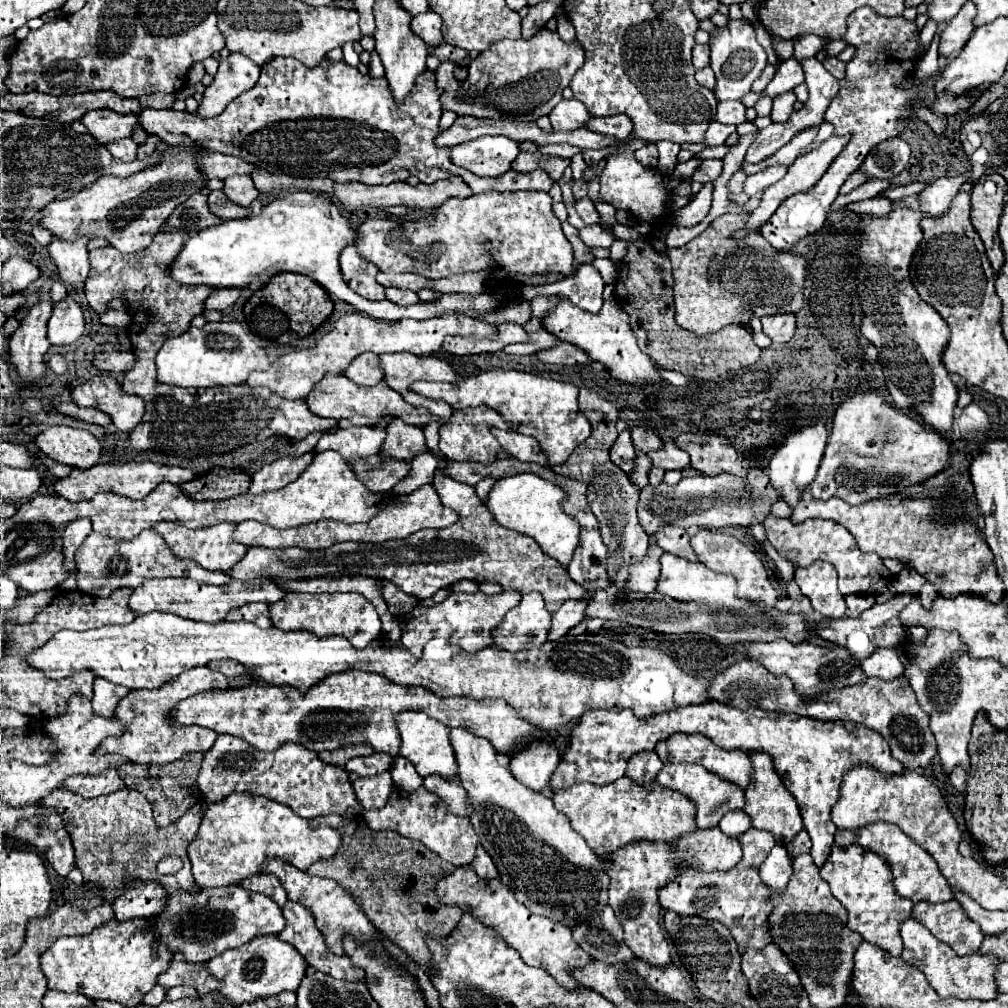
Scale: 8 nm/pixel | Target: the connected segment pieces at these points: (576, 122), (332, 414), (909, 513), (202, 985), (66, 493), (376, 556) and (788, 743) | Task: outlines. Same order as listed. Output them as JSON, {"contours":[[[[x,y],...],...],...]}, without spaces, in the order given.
{"contours":[[[[570,98],[570,100],[560,100],[552,108],[548,118],[554,130],[574,130],[574,128],[582,128],[584,122],[590,118],[590,114],[580,100]]],[[[326,374],[306,396],[306,404],[308,404],[310,412],[316,416],[334,418],[334,420],[348,418],[356,426],[376,426],[376,422],[380,420],[382,414],[394,414],[396,418],[402,418],[404,422],[416,424],[416,426],[424,426],[426,422],[432,420],[432,416],[424,408],[414,408],[414,406],[406,404],[404,398],[396,390],[386,386],[384,382],[368,388],[368,386],[358,386],[358,384],[350,382],[342,374]]],[[[804,494],[802,502],[792,510],[790,520],[800,524],[808,518],[832,520],[844,526],[854,538],[862,552],[876,552],[882,558],[900,560],[904,566],[920,572],[934,586],[944,582],[970,580],[978,574],[996,574],[992,550],[982,540],[982,534],[966,522],[956,522],[952,526],[942,526],[932,520],[934,508],[932,500],[904,500],[898,506],[884,504],[884,498],[864,502],[860,506],[850,506],[840,498],[830,498],[828,502],[816,502]]],[[[176,954],[170,962],[170,968],[158,976],[158,986],[192,986],[200,996],[214,992],[220,986],[220,980],[212,978],[204,964],[188,964],[180,954]]],[[[116,462],[116,464],[96,464],[90,470],[78,470],[72,468],[70,476],[56,480],[56,492],[62,498],[68,498],[72,502],[80,502],[80,500],[88,500],[98,492],[114,492],[132,500],[144,498],[146,494],[150,494],[160,482],[170,482],[170,484],[184,484],[184,482],[192,482],[198,474],[190,468],[178,468],[178,466],[160,466],[154,462]]],[[[438,464],[438,474],[432,480],[441,503],[458,513],[460,520],[448,528],[426,528],[404,540],[390,540],[382,544],[342,542],[328,550],[302,550],[302,548],[262,548],[254,546],[248,554],[230,570],[234,580],[254,578],[314,578],[336,574],[362,574],[376,576],[392,582],[398,590],[416,596],[420,600],[432,598],[440,588],[450,588],[462,578],[480,582],[498,582],[504,590],[518,590],[520,594],[540,592],[548,612],[556,612],[566,600],[582,600],[588,592],[568,576],[568,570],[544,554],[534,538],[518,534],[510,528],[500,526],[490,510],[476,498],[476,492],[468,484],[460,484],[440,470],[446,464]]],[[[722,702],[692,704],[668,714],[656,714],[648,718],[636,718],[630,710],[608,712],[592,710],[584,714],[578,726],[572,730],[570,748],[566,750],[562,762],[558,764],[552,790],[570,788],[578,782],[610,784],[626,774],[628,758],[642,750],[654,750],[656,744],[676,732],[684,734],[704,734],[716,746],[724,750],[744,750],[744,752],[764,752],[772,758],[774,770],[782,778],[784,786],[796,798],[800,814],[804,818],[804,828],[812,838],[810,856],[818,868],[824,866],[832,852],[836,826],[830,820],[830,808],[838,798],[838,788],[842,774],[856,764],[870,764],[886,774],[900,774],[904,768],[890,756],[890,748],[880,734],[868,730],[854,722],[832,722],[814,720],[798,714],[768,712],[762,708],[740,710]]]]}

